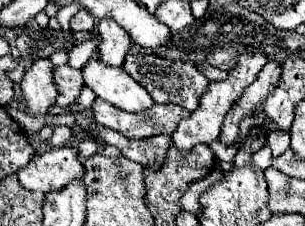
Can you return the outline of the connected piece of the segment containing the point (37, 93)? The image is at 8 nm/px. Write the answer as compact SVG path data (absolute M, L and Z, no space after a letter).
M37 59L27 71L21 81L21 97L25 103L25 113L41 115L47 113L49 107L55 103L57 89L51 75L53 63L47 59Z

